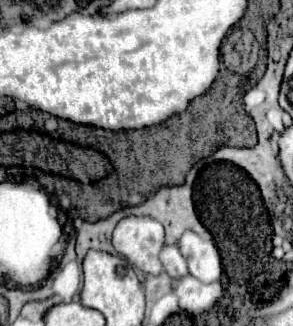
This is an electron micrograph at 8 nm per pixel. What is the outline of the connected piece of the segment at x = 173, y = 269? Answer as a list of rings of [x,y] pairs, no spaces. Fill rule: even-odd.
[[[164,245],[162,253],[160,253],[160,261],[162,261],[166,273],[170,275],[170,279],[180,279],[180,277],[188,275],[186,259],[182,257],[182,253],[178,251],[176,245]]]

